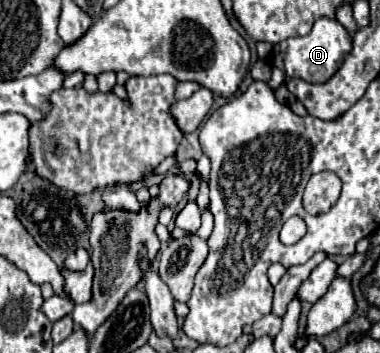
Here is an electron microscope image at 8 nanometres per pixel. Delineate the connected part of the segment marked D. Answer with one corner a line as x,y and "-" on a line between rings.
321,18
315,22
313,30
307,36
289,38
275,44
269,60
271,60
271,66
279,68
285,74
285,82
293,78
301,78
309,84
323,84
341,68
349,50
351,50
351,36
347,34
347,30
337,20

